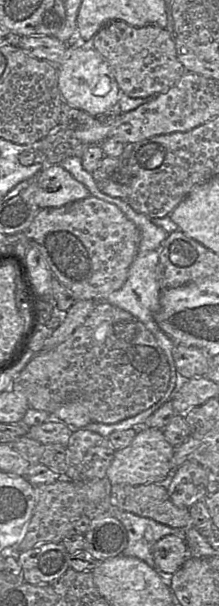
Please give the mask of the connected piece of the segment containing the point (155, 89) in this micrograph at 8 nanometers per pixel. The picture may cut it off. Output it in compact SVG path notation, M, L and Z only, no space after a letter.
M113 21L103 26L91 40L109 64L121 91L131 98L146 98L165 93L186 72L178 60L176 44L165 28L156 25L135 27L124 21Z

